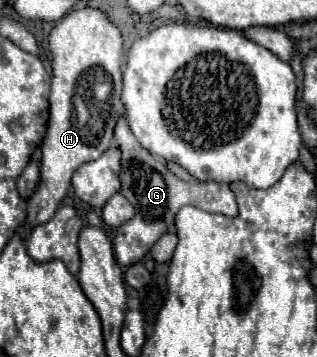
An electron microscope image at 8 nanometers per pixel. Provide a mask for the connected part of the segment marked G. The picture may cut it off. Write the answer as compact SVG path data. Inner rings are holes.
M120 118L114 128L114 140L116 146L122 152L122 170L120 170L120 182L122 182L122 196L130 200L130 204L136 208L136 214L130 222L120 226L114 236L114 256L120 266L136 264L150 248L152 244L168 232L168 228L174 224L174 216L178 208L182 206L196 206L206 212L224 214L224 216L236 216L236 200L228 184L220 182L184 182L176 178L162 162L154 160L146 148L138 144L134 134L130 132L130 126L126 118Z

